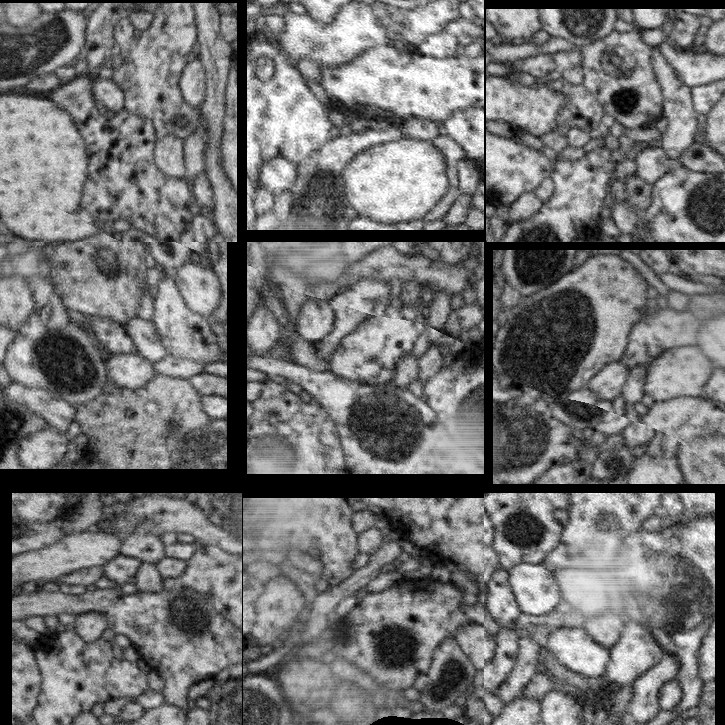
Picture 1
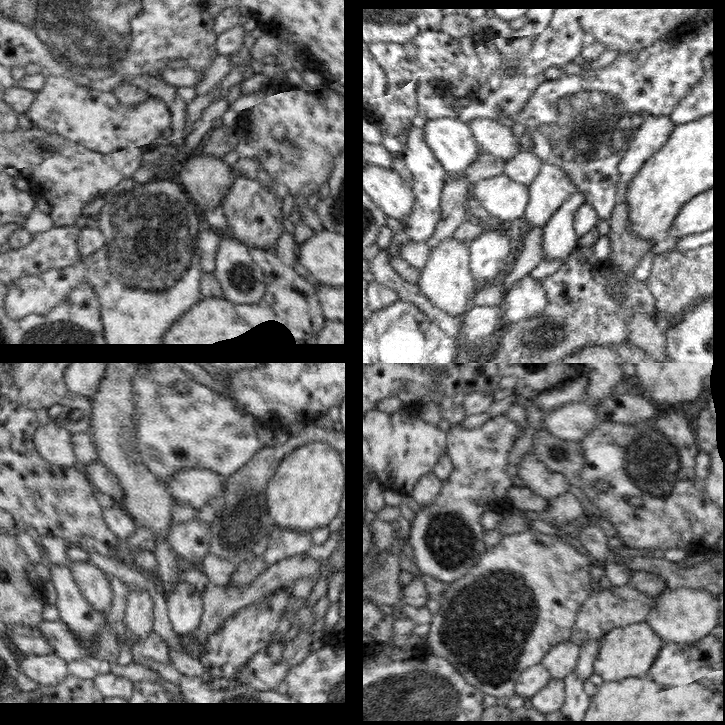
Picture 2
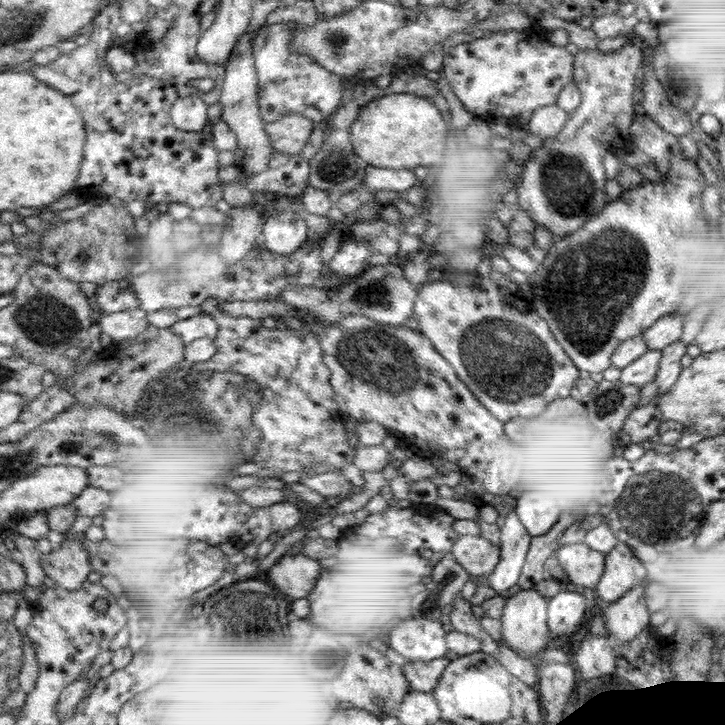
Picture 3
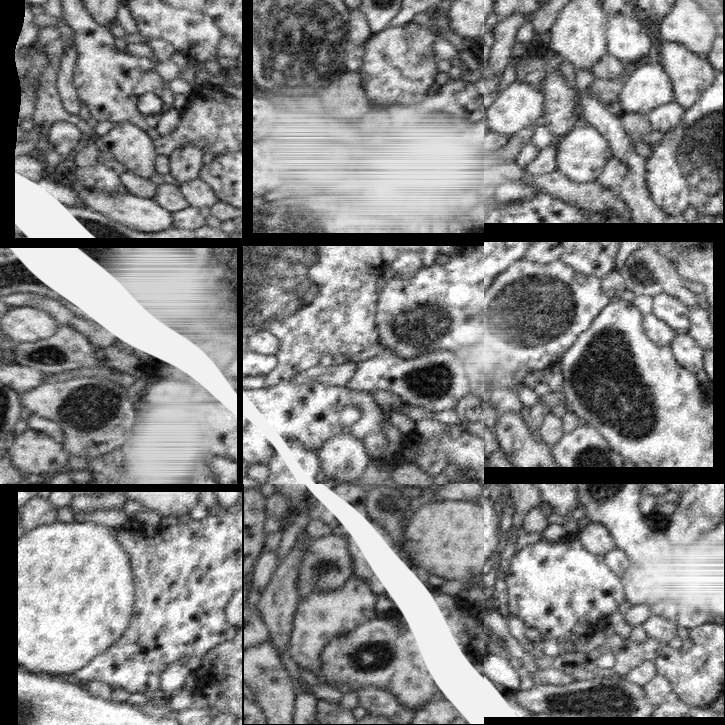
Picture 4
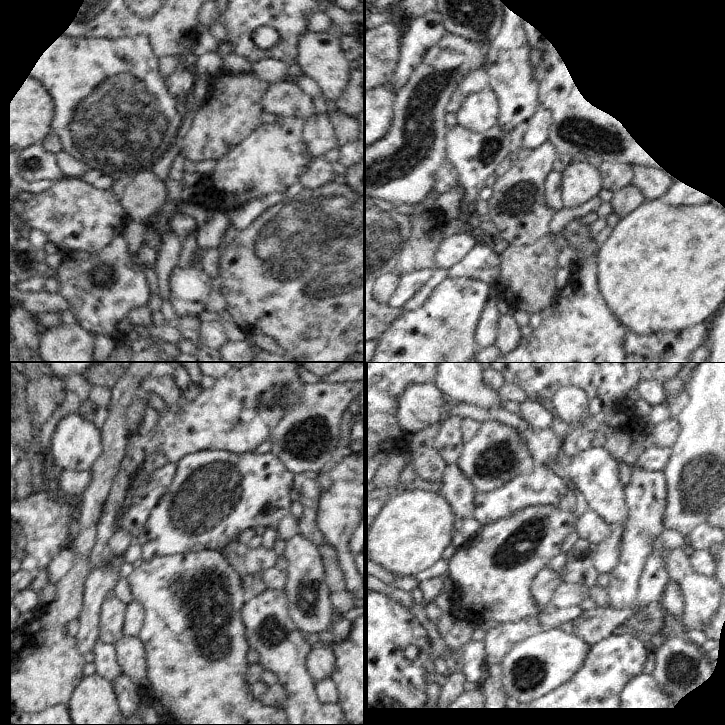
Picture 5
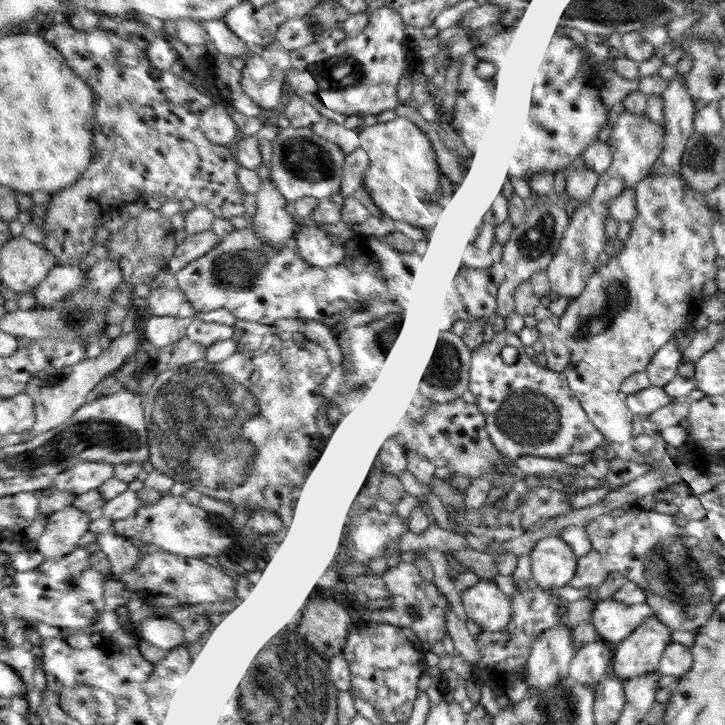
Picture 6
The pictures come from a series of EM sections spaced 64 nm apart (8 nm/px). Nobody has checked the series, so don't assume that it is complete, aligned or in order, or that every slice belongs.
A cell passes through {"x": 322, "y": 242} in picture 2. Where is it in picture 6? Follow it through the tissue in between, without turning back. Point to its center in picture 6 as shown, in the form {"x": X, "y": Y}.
{"x": 446, "y": 724}

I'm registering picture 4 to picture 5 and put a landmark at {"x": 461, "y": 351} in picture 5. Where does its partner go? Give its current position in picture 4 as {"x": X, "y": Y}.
{"x": 257, "y": 461}

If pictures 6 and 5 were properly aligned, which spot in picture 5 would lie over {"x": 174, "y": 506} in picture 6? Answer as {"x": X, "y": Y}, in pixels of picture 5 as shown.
{"x": 281, "y": 172}

